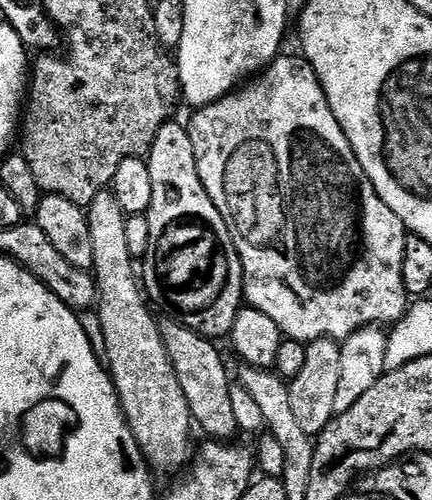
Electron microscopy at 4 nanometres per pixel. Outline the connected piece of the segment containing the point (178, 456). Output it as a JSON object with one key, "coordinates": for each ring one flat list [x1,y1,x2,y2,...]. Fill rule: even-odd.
{"coordinates":[[105,191,98,194,96,200,90,204,87,214,89,232,92,233,92,249,95,250,93,272,98,282,99,294,96,310,101,319,104,339,107,342,106,365,114,382,114,388,117,390,126,423,146,459,147,467,156,475,160,471,178,473,187,466,192,455,189,441,190,427,193,428,194,422,190,416,187,398,184,397,184,391,180,388,180,381,176,377,171,359,164,347,161,326,158,321,155,321,150,311,152,309,145,299,138,280,135,260,128,251,126,242,127,214,123,213,121,205,111,193]]}

